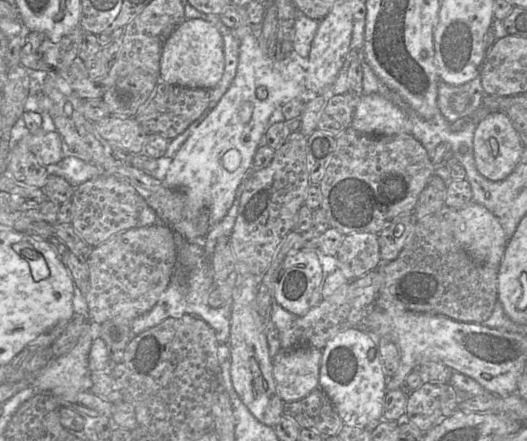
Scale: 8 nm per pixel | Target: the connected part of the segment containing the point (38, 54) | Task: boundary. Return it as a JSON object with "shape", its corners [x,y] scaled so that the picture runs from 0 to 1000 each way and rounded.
{"shape":[[[146,61],[110,95],[99,95],[89,79],[78,73],[55,73],[47,88],[47,102],[38,116],[38,147],[46,154],[70,161],[99,161],[125,156],[139,145],[148,127],[159,70]]]}

